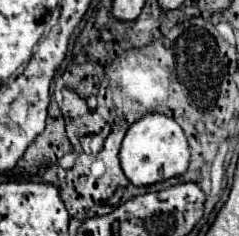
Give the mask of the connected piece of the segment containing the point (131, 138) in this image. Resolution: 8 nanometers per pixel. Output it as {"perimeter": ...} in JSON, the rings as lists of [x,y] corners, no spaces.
{"perimeter":[[[145,115],[143,119],[135,121],[129,129],[127,135],[123,139],[121,151],[119,151],[119,159],[121,159],[121,169],[125,173],[125,177],[133,183],[133,185],[153,185],[159,181],[165,181],[169,177],[177,177],[183,175],[189,167],[189,145],[187,145],[187,137],[183,133],[183,129],[167,115]]]}

